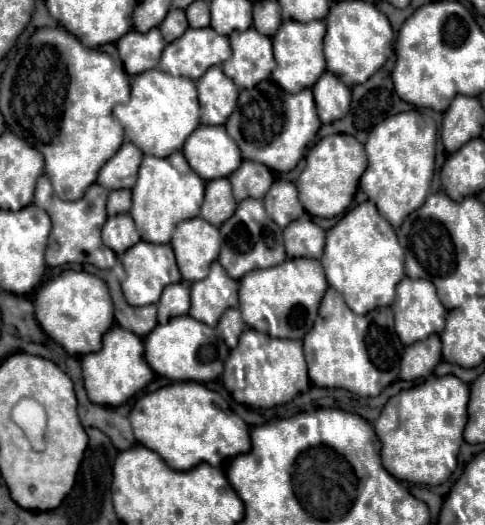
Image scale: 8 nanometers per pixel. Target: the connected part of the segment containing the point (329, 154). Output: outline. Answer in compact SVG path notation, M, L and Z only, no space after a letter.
M329 135L309 149L305 161L307 165L297 179L297 189L307 213L327 219L345 213L353 201L361 175L367 169L367 155L363 145L353 135Z

